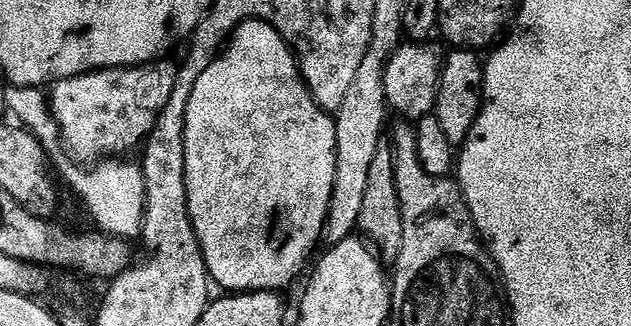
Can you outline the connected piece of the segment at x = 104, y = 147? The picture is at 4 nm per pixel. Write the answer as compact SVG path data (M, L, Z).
M165 59L155 63L138 65L126 69L98 69L91 73L83 73L65 81L57 81L51 86L50 108L56 125L60 128L60 140L63 148L68 148L72 157L80 161L96 163L101 159L112 159L117 155L128 155L131 149L139 150L152 132L154 123L166 107L170 99L170 91L174 91L177 66Z

